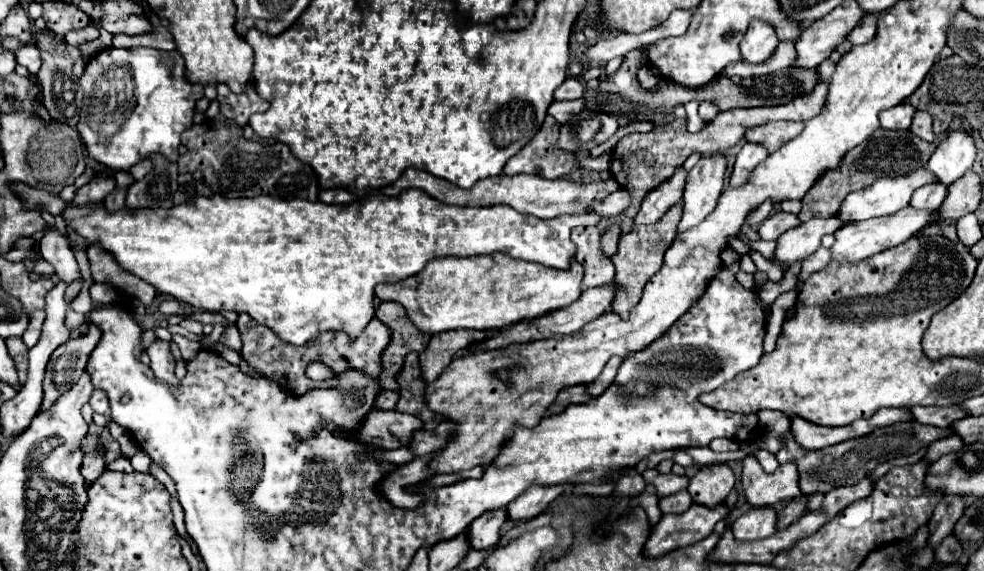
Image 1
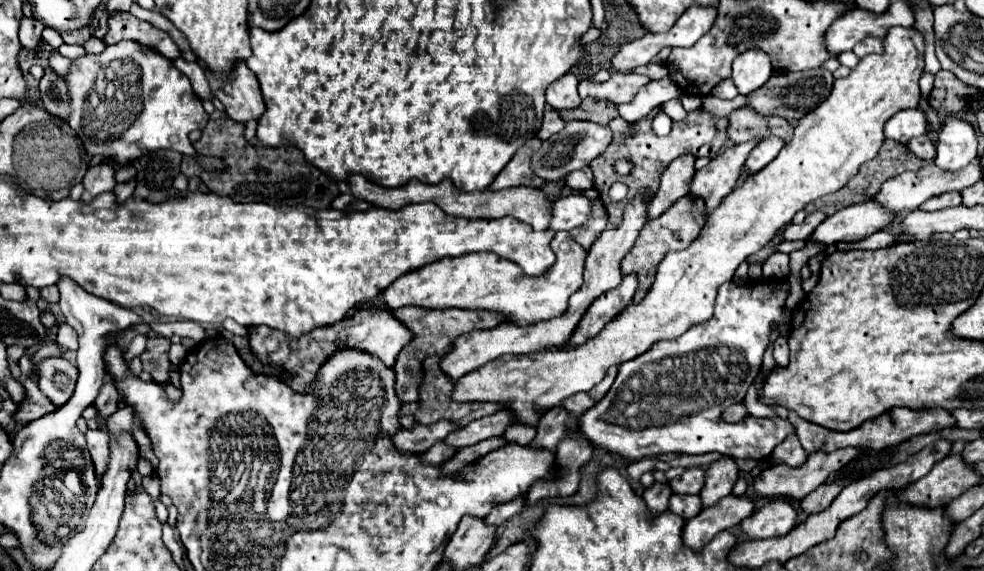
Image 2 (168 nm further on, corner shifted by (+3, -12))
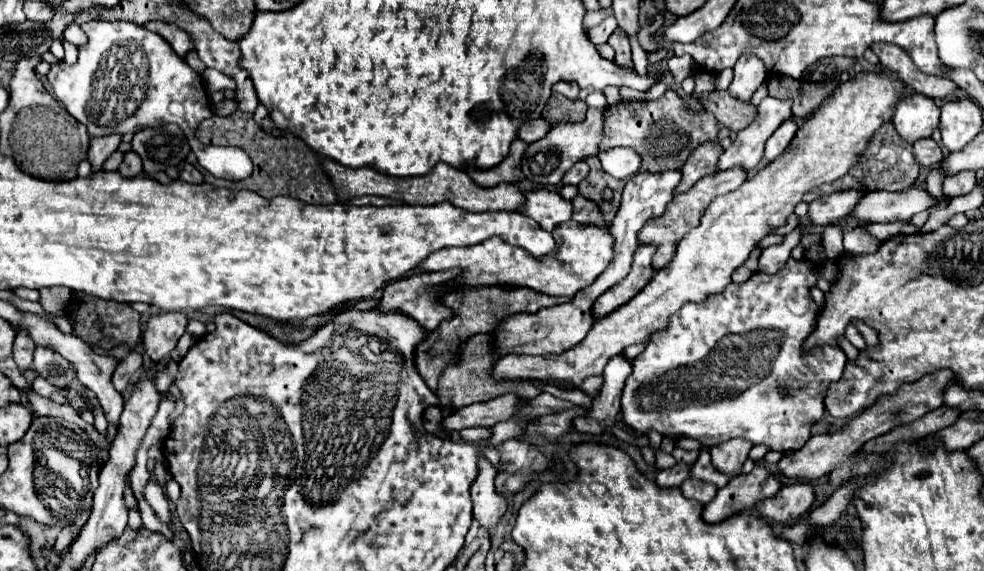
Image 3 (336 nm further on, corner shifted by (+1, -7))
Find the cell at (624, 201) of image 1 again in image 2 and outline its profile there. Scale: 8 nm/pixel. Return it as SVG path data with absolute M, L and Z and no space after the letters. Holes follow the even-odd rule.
M568 195L552 201L552 219L548 229L552 231L572 231L590 219L590 199L582 195Z

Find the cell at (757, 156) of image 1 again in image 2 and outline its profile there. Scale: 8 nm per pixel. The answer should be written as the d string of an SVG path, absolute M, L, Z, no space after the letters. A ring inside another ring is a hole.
M768 137L768 139L760 141L756 145L756 149L752 149L752 153L746 161L746 169L750 173L756 173L756 171L764 169L780 153L782 147L784 147L784 141L780 137Z

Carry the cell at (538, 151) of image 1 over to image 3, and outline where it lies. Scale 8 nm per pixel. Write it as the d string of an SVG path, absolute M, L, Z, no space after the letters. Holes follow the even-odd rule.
M516 138L514 144L510 146L510 154L506 156L506 160L502 160L502 164L490 168L490 170L476 170L476 168L468 168L468 176L480 184L480 186L486 186L486 188L492 188L492 186L498 186L502 182L518 182L522 180L522 170L520 170L520 160L522 160L522 154L526 150L528 142Z

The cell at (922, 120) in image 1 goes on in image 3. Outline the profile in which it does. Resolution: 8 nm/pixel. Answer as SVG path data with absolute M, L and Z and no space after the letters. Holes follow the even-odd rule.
M922 138L918 142L912 144L912 150L914 150L914 156L916 160L920 162L920 166L926 166L926 168L934 168L942 162L942 148L936 140L932 138Z

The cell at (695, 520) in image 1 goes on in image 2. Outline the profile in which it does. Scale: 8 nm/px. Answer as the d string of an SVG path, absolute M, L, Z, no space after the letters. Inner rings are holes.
M728 495L722 501L718 501L714 507L704 507L696 517L688 519L682 539L688 547L700 551L702 545L708 543L716 533L738 525L752 511L754 511L754 503L746 495L742 497Z

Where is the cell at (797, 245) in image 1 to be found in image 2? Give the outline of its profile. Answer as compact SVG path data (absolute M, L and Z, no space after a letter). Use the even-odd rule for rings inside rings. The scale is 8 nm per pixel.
M864 201L858 205L844 207L830 215L824 223L818 225L812 239L820 243L838 243L838 241L862 241L868 235L882 231L890 225L894 225L896 213L880 205L878 201Z

